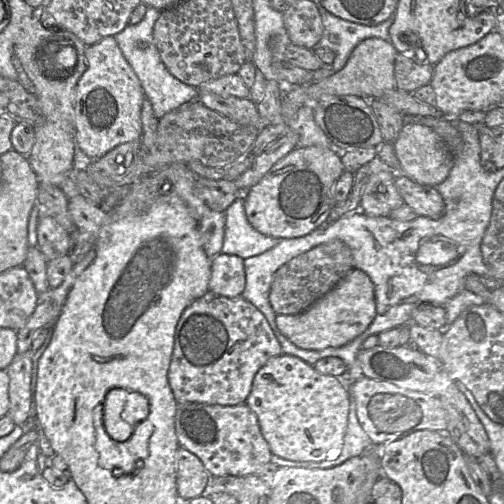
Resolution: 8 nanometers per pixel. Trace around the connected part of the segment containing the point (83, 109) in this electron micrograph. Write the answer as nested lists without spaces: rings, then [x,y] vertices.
[[[114,36],[87,46],[87,70],[75,89],[74,122],[78,147],[90,159],[99,159],[115,147],[139,141],[141,110],[146,98],[141,82],[124,57]]]

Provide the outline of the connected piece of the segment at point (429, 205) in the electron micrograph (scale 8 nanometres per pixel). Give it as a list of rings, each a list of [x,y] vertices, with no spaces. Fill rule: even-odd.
[[[397,176],[395,185],[404,201],[418,216],[440,218],[445,203],[435,187],[420,185],[406,176]]]

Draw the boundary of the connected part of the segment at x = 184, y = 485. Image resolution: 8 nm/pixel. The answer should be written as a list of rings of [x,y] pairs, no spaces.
[[[179,447],[176,455],[177,492],[181,501],[190,501],[206,495],[211,476],[205,469],[201,460],[185,448]]]

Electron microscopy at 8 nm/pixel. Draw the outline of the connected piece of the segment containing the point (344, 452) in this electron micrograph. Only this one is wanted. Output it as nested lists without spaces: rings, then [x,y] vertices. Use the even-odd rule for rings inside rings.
[[[350,398],[350,409],[348,415],[348,426],[346,430],[346,435],[344,438],[341,453],[336,459],[320,463],[298,463],[283,460],[273,455],[271,463],[276,465],[276,467],[283,469],[329,469],[342,464],[344,461],[352,457],[362,456],[363,453],[366,452],[366,450],[371,446],[373,445],[368,435],[362,429],[358,421],[355,401]]]

